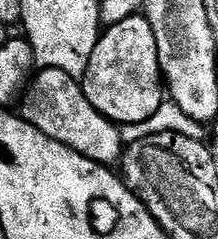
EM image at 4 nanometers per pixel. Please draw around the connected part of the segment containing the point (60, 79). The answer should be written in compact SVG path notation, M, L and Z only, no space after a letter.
M41 68L25 89L18 113L25 121L38 127L42 135L50 135L50 139L78 151L91 161L113 163L121 160L121 130L107 117L103 117L90 103L90 99L86 99L81 82L64 71Z

